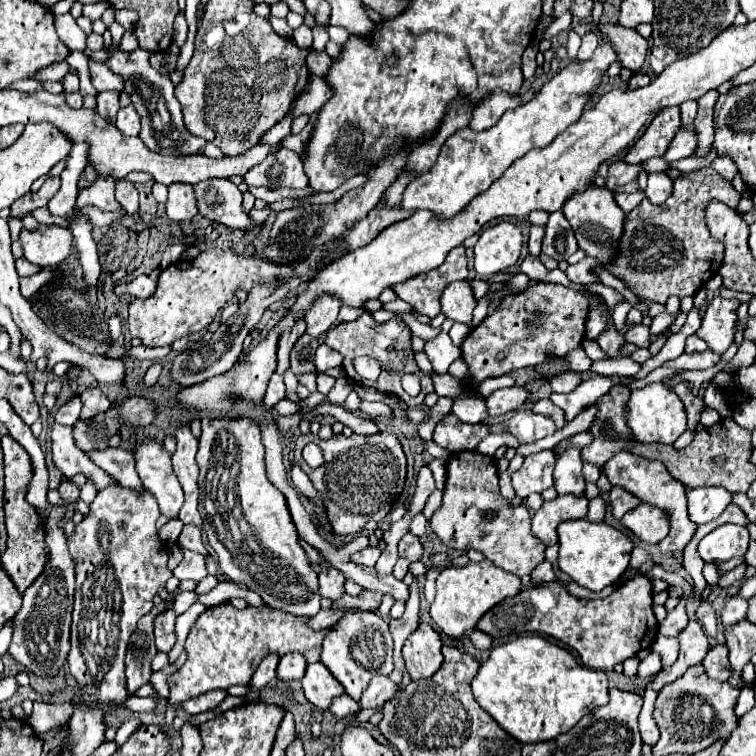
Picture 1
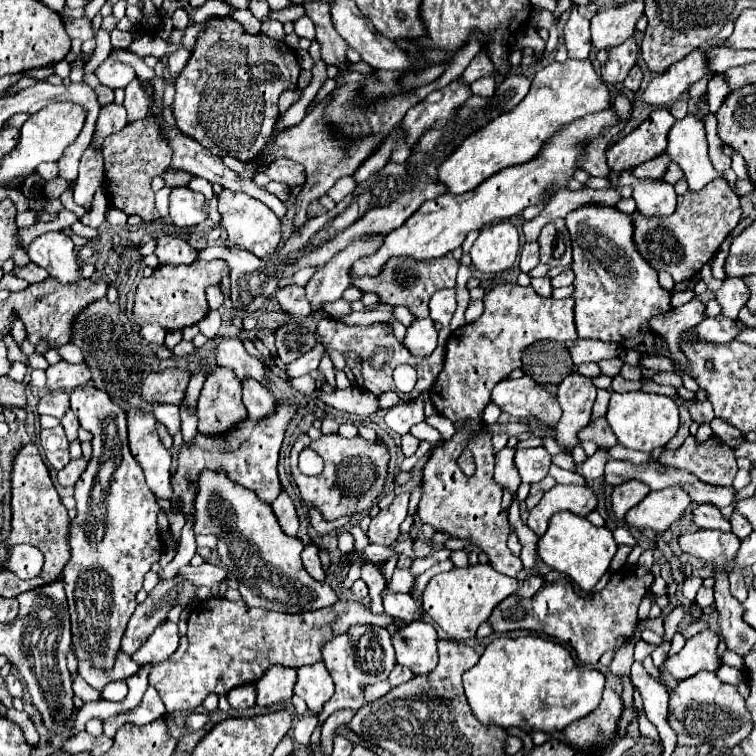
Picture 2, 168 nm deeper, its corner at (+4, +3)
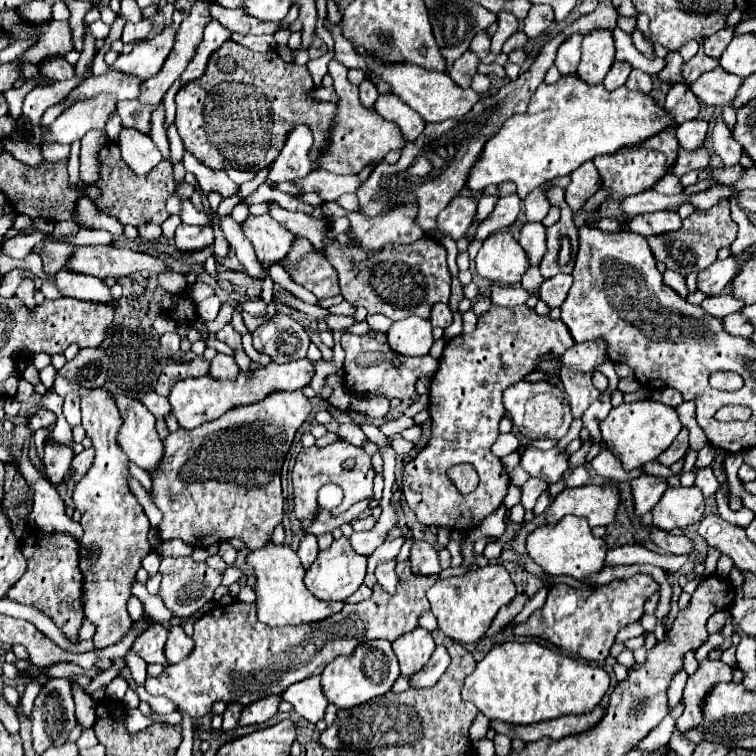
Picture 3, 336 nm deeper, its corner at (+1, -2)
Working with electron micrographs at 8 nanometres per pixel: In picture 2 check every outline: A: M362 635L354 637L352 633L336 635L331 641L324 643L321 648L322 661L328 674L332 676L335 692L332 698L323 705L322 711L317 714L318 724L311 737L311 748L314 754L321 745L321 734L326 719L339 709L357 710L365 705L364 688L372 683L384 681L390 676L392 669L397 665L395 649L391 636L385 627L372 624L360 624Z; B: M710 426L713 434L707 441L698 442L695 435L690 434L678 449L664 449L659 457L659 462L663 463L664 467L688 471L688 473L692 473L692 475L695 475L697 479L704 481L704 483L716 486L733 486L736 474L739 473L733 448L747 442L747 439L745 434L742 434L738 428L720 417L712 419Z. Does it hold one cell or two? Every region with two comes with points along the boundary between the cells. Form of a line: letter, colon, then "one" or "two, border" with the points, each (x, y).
A: one
B: two, border (713, 434), (723, 442), (733, 447)

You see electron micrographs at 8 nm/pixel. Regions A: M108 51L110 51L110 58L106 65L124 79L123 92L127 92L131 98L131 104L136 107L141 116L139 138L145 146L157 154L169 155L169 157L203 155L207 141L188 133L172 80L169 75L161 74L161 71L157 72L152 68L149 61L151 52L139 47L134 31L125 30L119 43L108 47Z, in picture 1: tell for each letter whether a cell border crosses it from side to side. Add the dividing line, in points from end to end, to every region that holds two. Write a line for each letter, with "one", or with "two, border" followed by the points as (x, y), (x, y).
A: two, border (138, 47), (129, 52), (110, 51)

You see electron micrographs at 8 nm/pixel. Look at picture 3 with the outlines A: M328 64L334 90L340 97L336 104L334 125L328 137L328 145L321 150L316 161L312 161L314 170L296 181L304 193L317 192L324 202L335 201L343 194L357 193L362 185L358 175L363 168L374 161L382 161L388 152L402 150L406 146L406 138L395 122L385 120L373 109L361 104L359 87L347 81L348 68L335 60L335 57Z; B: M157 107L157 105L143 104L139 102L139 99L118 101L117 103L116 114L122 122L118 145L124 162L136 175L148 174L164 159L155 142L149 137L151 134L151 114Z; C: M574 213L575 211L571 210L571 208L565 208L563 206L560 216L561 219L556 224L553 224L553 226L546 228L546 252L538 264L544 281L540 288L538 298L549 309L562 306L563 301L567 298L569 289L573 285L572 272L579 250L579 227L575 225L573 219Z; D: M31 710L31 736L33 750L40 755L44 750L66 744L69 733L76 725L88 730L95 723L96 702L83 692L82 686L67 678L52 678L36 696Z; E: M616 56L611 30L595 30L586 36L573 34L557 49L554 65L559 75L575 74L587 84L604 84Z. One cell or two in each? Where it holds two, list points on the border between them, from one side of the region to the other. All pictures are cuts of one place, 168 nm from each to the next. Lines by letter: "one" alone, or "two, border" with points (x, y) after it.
A: two, border (314, 169), (322, 168), (336, 173), (357, 175)
B: two, border (122, 127), (133, 127), (148, 135)
C: two, border (571, 274), (557, 273), (552, 277), (544, 279)
D: two, border (71, 681), (73, 703), (76, 724)
E: two, border (583, 37), (580, 46), (580, 59), (574, 73)

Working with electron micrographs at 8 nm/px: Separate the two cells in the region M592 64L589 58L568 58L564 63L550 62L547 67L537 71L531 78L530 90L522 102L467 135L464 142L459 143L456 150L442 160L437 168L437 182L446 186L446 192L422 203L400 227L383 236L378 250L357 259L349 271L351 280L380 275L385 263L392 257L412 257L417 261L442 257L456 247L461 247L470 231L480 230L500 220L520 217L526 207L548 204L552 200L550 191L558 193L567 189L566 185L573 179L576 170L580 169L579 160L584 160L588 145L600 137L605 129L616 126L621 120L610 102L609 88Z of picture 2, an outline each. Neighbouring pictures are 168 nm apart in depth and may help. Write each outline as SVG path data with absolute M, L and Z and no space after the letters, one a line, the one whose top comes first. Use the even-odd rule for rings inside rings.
M568 58L564 63L550 62L547 67L537 71L522 102L467 135L464 142L459 143L456 150L442 160L437 168L438 184L445 185L448 194L467 194L467 191L475 190L492 175L535 159L544 142L563 126L585 115L607 110L612 106L609 88L592 64L589 58Z
M613 106L608 107L607 110L585 115L563 126L557 134L544 142L535 159L530 159L519 166L510 166L499 174L492 175L475 190L467 191L467 194L451 195L444 192L435 199L422 203L421 207L400 227L383 236L378 250L357 259L352 264L349 271L351 280L361 276L380 275L385 263L388 263L392 257L412 257L417 261L442 257L454 251L456 247L461 247L470 231L480 230L500 220L520 217L526 207L548 204L552 200L550 191L558 193L560 190L567 189L566 185L570 179L573 179L576 170L580 169L579 160L584 160L588 145L600 137L605 129L620 123L620 120Z

